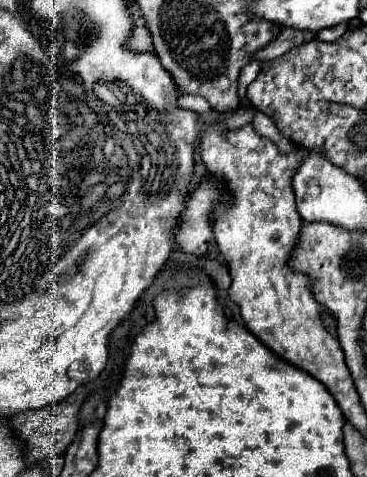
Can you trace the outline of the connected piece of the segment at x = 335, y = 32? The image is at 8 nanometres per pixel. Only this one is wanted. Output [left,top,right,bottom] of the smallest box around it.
[316,22,348,42]

